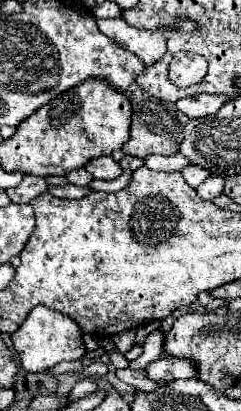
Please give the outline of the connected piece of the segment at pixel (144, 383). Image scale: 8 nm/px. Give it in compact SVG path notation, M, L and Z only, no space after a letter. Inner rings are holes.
M125 368L125 370L117 370L117 376L119 376L123 382L135 386L135 388L141 390L141 392L153 392L153 390L157 390L157 388L161 388L161 386L167 384L167 382L163 382L163 380L161 380L161 382L155 382L155 380L147 378L145 370Z

